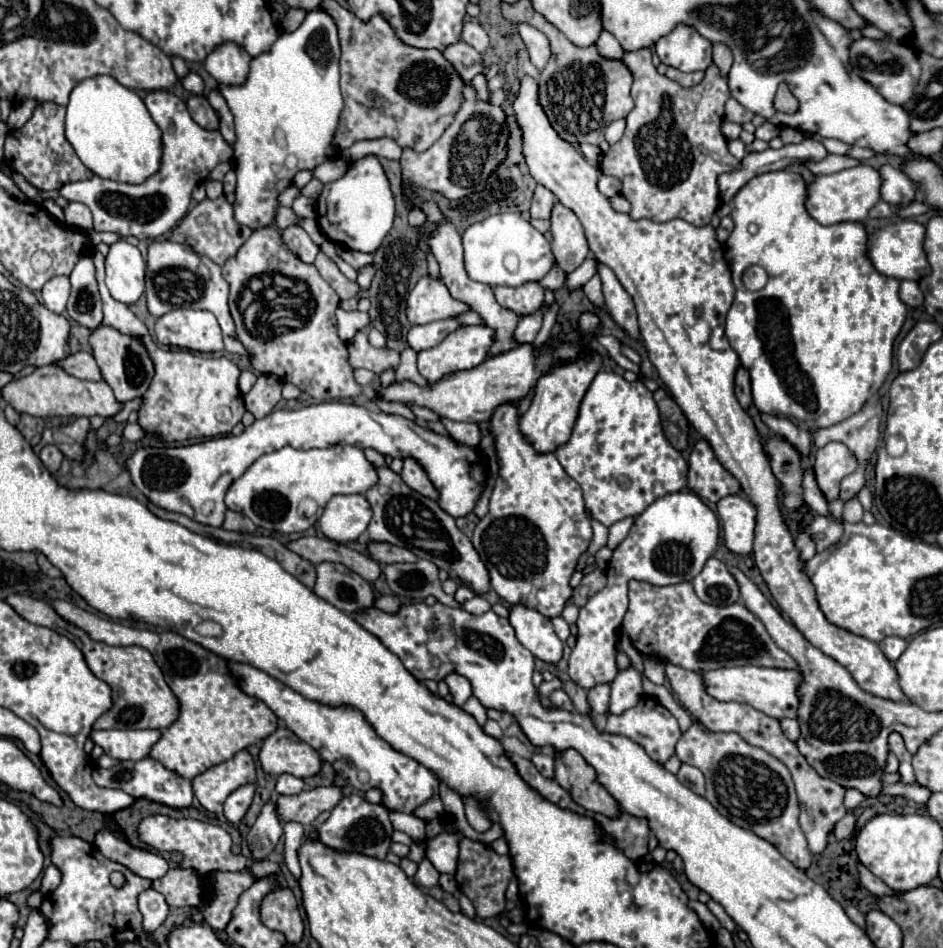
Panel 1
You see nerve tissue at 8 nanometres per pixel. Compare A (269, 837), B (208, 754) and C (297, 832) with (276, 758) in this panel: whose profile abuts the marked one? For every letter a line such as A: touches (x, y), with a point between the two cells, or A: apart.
A: apart
B: touches (271, 733)
C: apart

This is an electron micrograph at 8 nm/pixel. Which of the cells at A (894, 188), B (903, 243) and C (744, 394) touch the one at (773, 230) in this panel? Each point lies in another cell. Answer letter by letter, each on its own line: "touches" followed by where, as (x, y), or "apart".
A: apart
B: touches (874, 266)
C: touches (750, 381)

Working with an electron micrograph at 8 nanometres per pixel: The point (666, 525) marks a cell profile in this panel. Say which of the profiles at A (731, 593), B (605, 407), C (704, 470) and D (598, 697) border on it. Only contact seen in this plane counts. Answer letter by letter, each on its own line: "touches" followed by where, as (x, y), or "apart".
A: touches (703, 567)
B: touches (658, 498)
C: touches (700, 497)
D: touches (598, 684)

